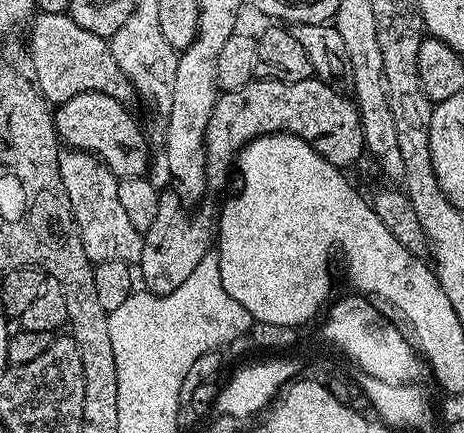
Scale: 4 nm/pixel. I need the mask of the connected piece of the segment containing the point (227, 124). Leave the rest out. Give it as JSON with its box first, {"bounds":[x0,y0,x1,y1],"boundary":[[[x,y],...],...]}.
{"bounds":[203,77,365,176],"boundary":[[[318,77],[305,81],[277,81],[276,79],[254,78],[250,83],[241,85],[232,91],[223,91],[213,105],[213,113],[209,117],[209,125],[205,129],[203,146],[206,156],[206,173],[208,176],[223,175],[227,166],[232,166],[241,148],[257,138],[258,135],[299,135],[309,143],[314,151],[321,153],[334,167],[347,169],[350,163],[359,159],[359,154],[365,151],[362,133],[362,121],[359,119],[359,110],[350,98],[348,100],[339,91],[331,88],[330,82]]]}

